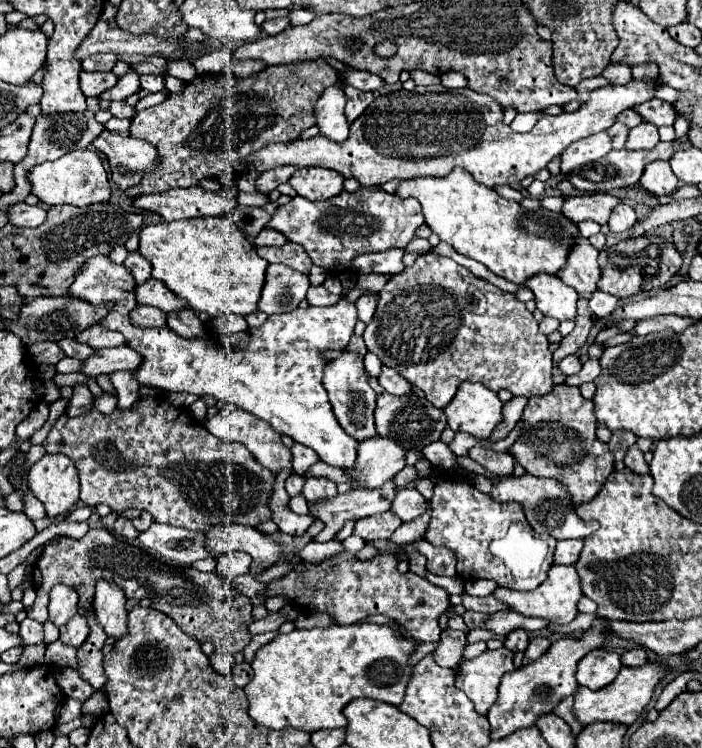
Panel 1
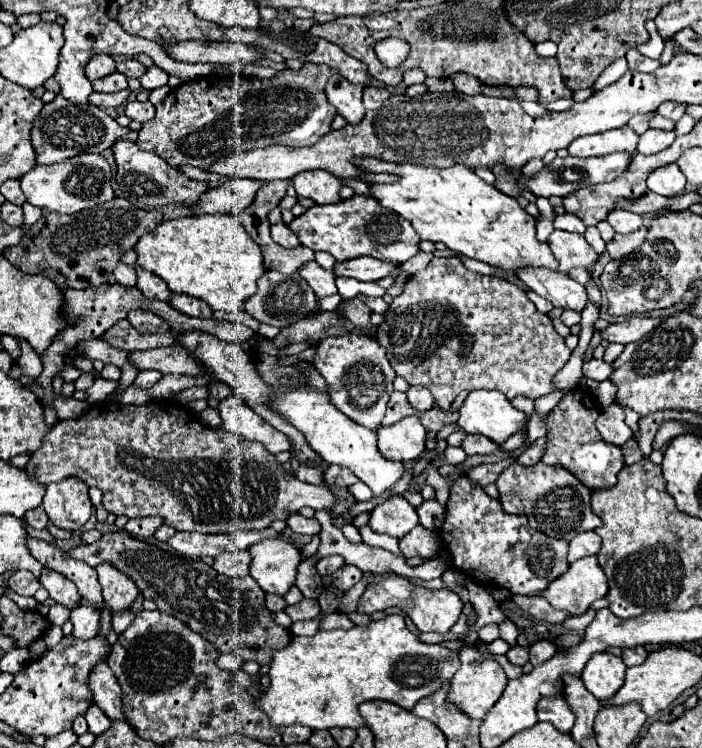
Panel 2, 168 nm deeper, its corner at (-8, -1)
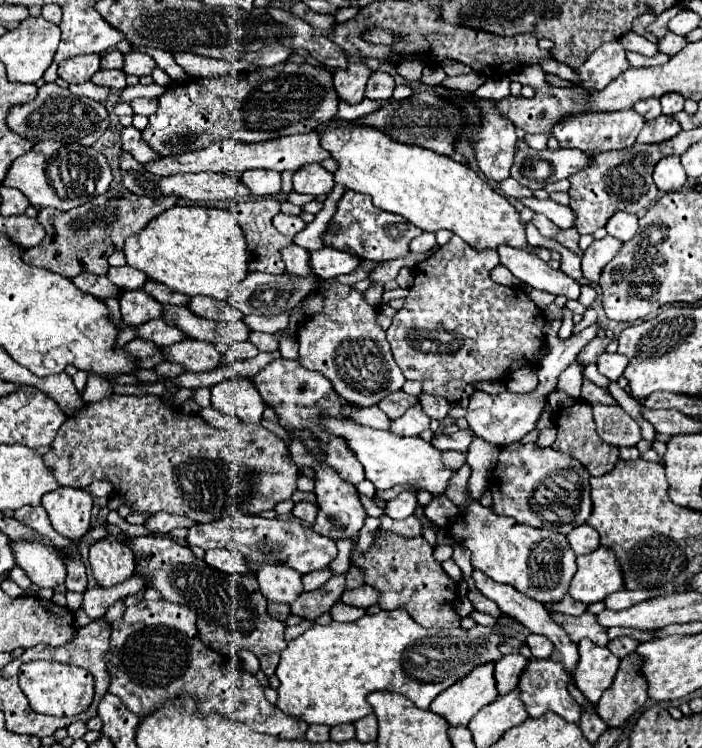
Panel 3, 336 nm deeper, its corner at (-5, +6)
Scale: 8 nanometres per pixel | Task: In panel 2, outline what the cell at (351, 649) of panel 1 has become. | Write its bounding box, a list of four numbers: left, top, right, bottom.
[255,615,461,731]

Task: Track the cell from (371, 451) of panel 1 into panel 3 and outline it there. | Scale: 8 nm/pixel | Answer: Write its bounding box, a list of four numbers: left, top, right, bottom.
[390,404,430,436]

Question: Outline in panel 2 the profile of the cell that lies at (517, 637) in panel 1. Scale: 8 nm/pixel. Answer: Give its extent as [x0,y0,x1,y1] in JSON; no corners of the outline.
[507,645,529,667]

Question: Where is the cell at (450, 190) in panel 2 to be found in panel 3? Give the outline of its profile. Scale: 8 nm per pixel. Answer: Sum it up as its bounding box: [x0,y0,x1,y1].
[322,120,528,250]

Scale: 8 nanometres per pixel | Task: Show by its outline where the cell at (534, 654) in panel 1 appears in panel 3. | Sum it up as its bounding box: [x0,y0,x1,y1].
[526,634,552,658]

